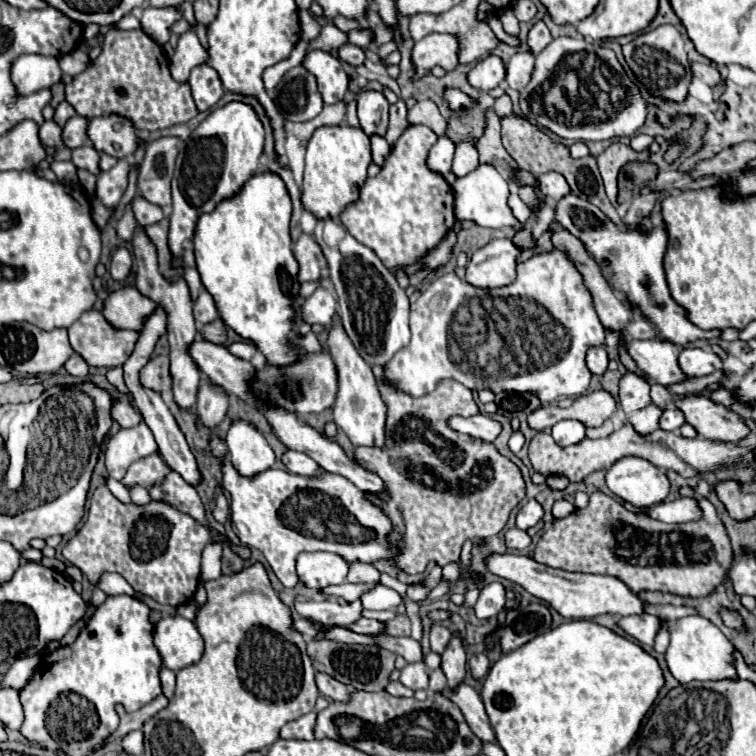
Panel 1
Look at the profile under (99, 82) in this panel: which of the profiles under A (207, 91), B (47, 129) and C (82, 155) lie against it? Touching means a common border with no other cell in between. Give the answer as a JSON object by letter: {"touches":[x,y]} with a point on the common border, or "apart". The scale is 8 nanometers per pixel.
{"A":{"touches":[192,97]},"B":"apart","C":"apart"}

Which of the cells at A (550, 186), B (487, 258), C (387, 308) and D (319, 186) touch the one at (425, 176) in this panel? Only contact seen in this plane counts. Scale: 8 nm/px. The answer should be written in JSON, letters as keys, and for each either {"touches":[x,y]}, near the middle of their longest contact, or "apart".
{"A":"apart","B":"apart","C":{"touches":[371,249]},"D":{"touches":[352,201]}}

